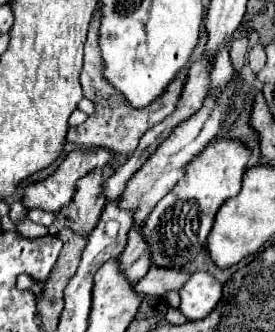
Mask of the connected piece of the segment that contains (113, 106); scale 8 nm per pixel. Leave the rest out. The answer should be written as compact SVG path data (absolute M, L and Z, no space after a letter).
M94 18L90 24L90 30L88 30L86 44L84 44L84 66L80 72L80 84L82 84L84 96L94 102L96 112L90 114L84 124L68 130L68 142L74 142L78 146L102 146L102 148L110 148L114 152L132 154L132 150L138 146L140 138L144 136L144 132L150 130L152 126L156 126L158 122L162 122L176 108L180 90L184 86L184 72L180 72L180 76L168 86L168 90L158 100L154 100L150 106L146 106L144 110L124 106L120 94L110 84L106 84L106 80L102 78L102 60L100 60L100 48L98 48L98 22Z

